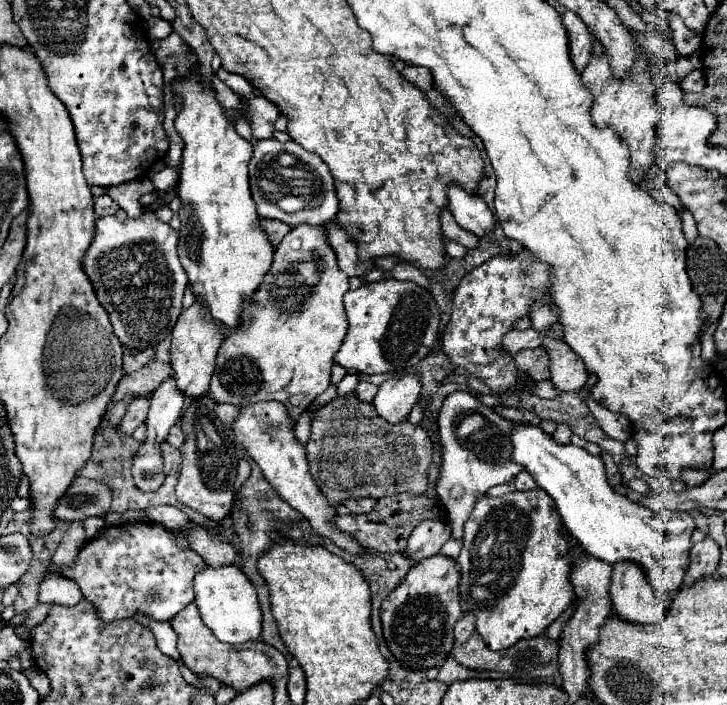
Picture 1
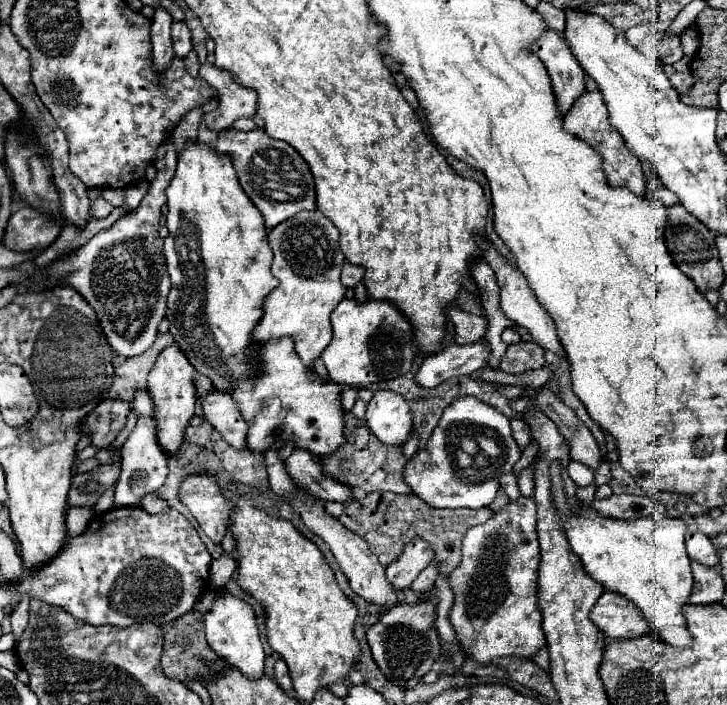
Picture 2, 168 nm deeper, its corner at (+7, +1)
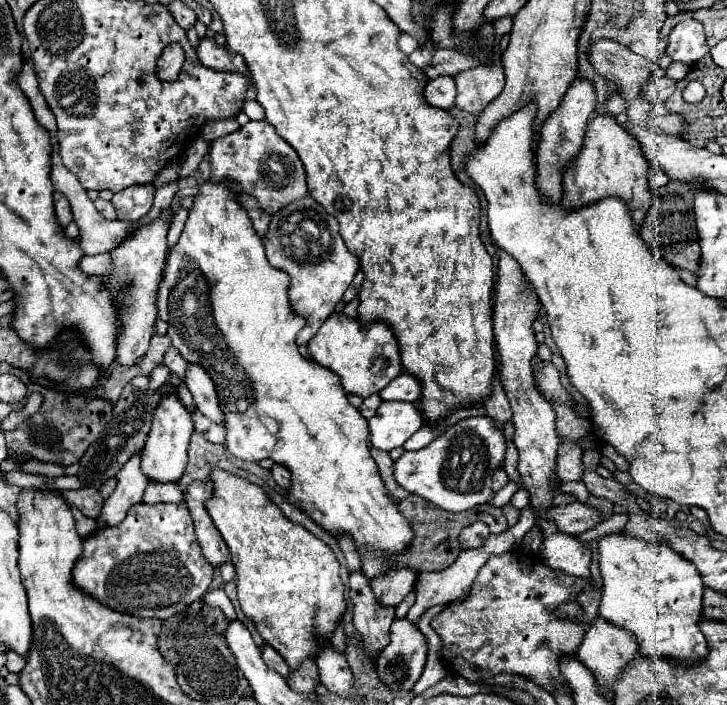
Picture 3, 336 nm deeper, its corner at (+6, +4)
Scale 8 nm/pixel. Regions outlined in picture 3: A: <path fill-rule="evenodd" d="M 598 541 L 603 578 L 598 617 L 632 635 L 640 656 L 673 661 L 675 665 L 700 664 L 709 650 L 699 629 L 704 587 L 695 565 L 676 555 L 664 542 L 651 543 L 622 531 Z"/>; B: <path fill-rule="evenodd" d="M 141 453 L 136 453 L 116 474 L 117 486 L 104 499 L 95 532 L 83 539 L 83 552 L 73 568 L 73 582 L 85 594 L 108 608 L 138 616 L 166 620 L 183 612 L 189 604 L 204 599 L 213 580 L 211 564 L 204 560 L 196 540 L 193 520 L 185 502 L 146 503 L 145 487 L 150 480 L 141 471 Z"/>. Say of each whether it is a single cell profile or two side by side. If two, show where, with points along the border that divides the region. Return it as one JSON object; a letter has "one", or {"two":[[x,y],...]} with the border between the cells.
{"A":"one","B":{"two":[[143,501],[135,503],[126,512],[124,518],[114,526],[95,531]]}}

